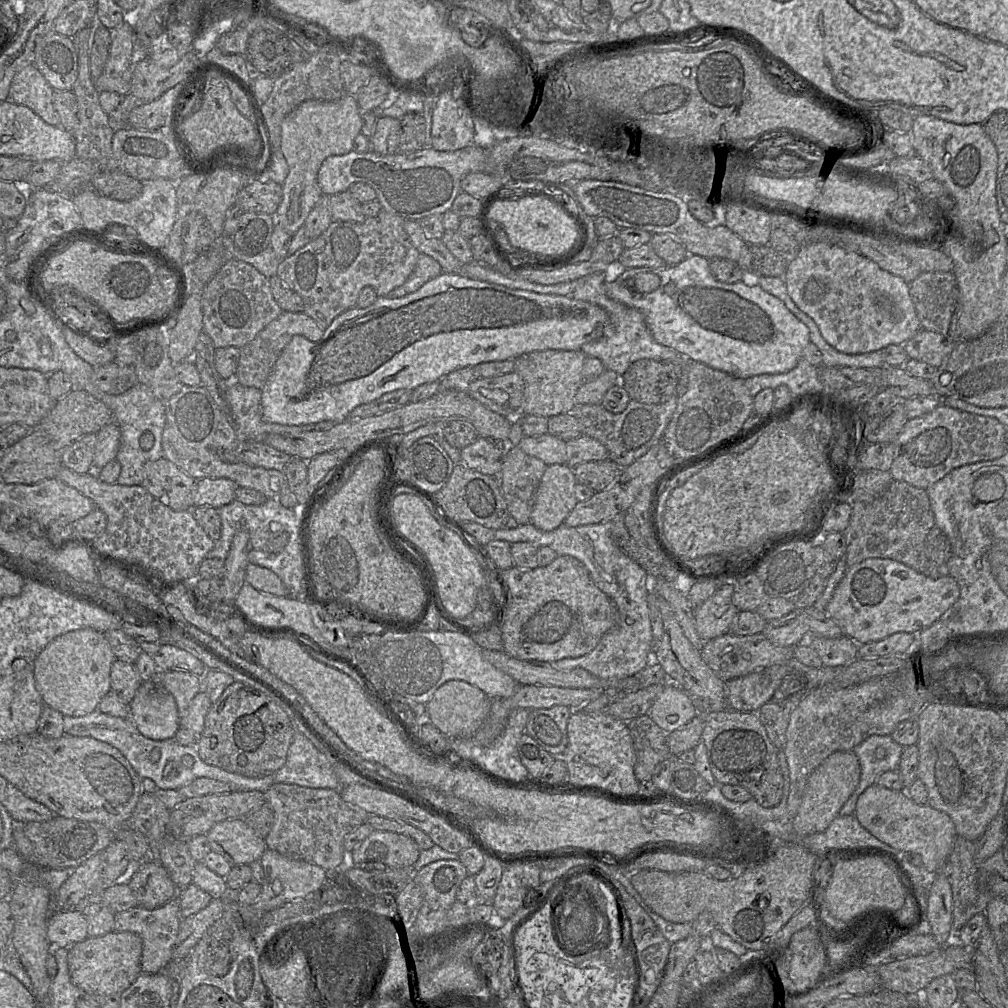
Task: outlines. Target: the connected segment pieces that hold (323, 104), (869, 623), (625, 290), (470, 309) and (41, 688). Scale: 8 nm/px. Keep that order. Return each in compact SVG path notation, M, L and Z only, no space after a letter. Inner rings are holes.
M344 95L336 101L306 100L291 111L281 124L281 151L289 167L282 184L283 197L274 215L275 221L289 234L294 235L323 193L317 174L329 156L344 155L353 150L355 138L361 133L362 111L356 97Z
M872 557L847 568L825 610L840 626L843 635L850 637L857 644L865 644L882 640L897 632L918 633L937 621L959 597L960 587L950 575L934 579L902 562Z
M689 254L680 263L666 267L617 267L612 275L607 276L606 295L640 311L656 342L694 361L742 379L789 372L802 359L802 352L810 342L808 327L780 299L766 292L755 281L749 281L745 271L741 281L721 282L713 275L710 260L700 255Z
M441 273L438 277L429 280L417 291L401 298L378 297L367 308L352 307L338 315L324 330L319 341L312 342L301 335L295 335L282 350L274 368L264 387L261 389L262 418L269 423L281 425L303 425L322 421L340 423L348 419L351 411L359 405L370 403L382 395L398 390L413 390L421 384L439 381L449 373L464 368L474 367L478 364L493 361L516 359L523 354L545 350L580 350L585 343L600 339L606 335L609 317L606 311L598 305L568 298L566 296L539 294L531 291L511 289L485 281L470 279L457 274Z
M85 628L56 637L34 661L35 684L44 705L60 712L63 716L71 717L82 717L97 710L102 698L111 690L110 672L115 660L116 657L102 632Z

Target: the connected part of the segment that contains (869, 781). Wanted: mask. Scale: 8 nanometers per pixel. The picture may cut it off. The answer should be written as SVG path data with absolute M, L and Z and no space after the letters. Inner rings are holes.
M871 735L852 749L859 759L860 780L838 816L854 814L858 797L875 782L876 777L886 771L898 770L903 748L891 735Z

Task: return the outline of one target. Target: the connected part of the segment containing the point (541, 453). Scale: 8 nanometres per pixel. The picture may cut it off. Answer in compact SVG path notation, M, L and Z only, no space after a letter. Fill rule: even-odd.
M551 434L524 436L518 447L526 454L543 461L547 466L566 464L566 441Z

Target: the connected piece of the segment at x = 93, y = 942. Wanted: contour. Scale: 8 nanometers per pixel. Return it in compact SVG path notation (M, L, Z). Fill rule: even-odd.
M111 931L103 936L88 937L68 947L68 967L72 983L94 997L122 994L141 972L142 939L132 932Z

